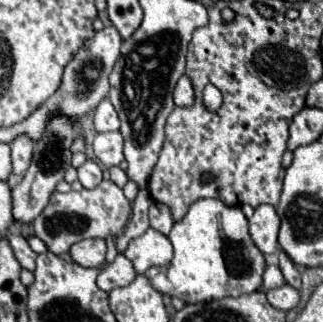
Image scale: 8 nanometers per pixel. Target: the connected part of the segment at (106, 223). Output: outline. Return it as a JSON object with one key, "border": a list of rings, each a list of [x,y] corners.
{"border":[[[101,181],[95,189],[81,189],[59,193],[55,191],[41,211],[41,215],[33,221],[35,235],[47,245],[49,251],[55,255],[63,255],[69,247],[81,239],[97,237],[97,235],[117,235],[123,225],[127,225],[131,215],[131,203],[123,195],[123,189],[117,187],[113,181]]]}

